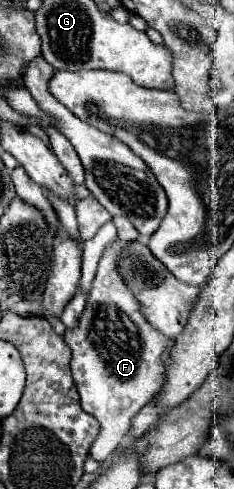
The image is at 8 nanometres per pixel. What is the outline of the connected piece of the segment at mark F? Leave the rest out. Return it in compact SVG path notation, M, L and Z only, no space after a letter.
M112 243L98 263L92 291L76 329L66 329L64 339L72 349L72 377L80 393L82 409L100 423L100 433L90 447L90 457L104 463L120 445L130 429L132 417L152 401L164 385L166 361L172 339L156 333L144 321L132 293L128 293L122 277L116 273L116 259L122 243Z

